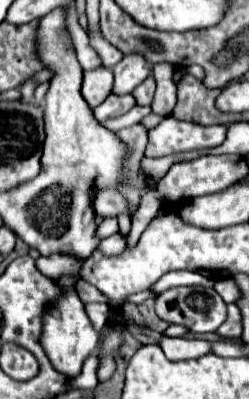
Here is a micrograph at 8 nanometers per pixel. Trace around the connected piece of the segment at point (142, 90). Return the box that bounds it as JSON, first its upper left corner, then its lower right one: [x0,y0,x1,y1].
[133,76,155,106]

